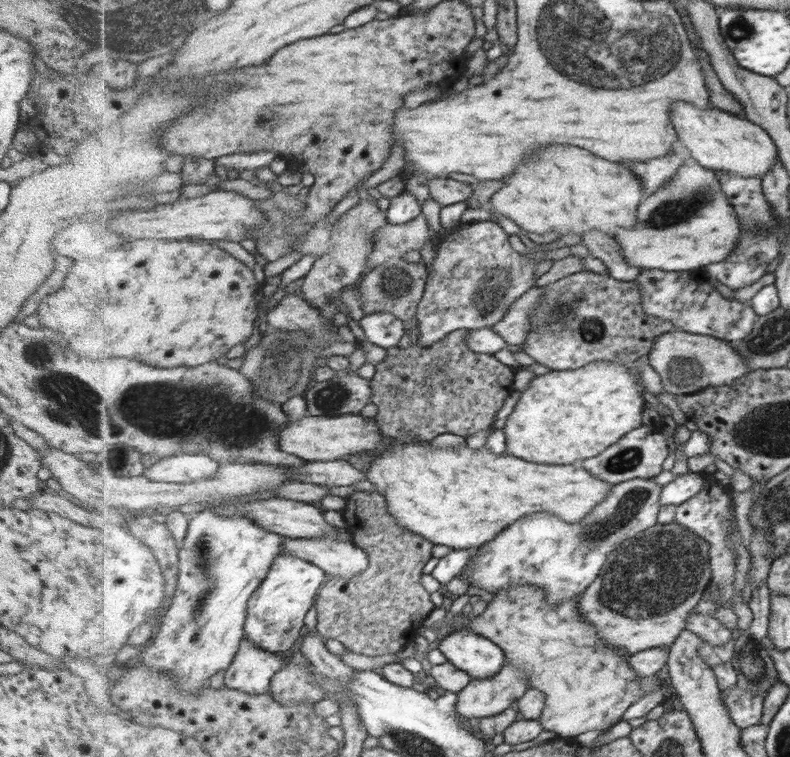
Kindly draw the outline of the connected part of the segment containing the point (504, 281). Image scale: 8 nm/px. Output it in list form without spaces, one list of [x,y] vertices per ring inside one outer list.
[[[495,222],[460,223],[452,227],[452,232],[443,238],[443,244],[436,248],[433,268],[428,276],[426,290],[422,302],[418,306],[419,337],[416,343],[430,348],[433,344],[445,339],[453,332],[488,328],[505,319],[516,300],[526,295],[534,286],[535,262],[529,257],[521,256],[513,250],[509,242],[509,234]]]

